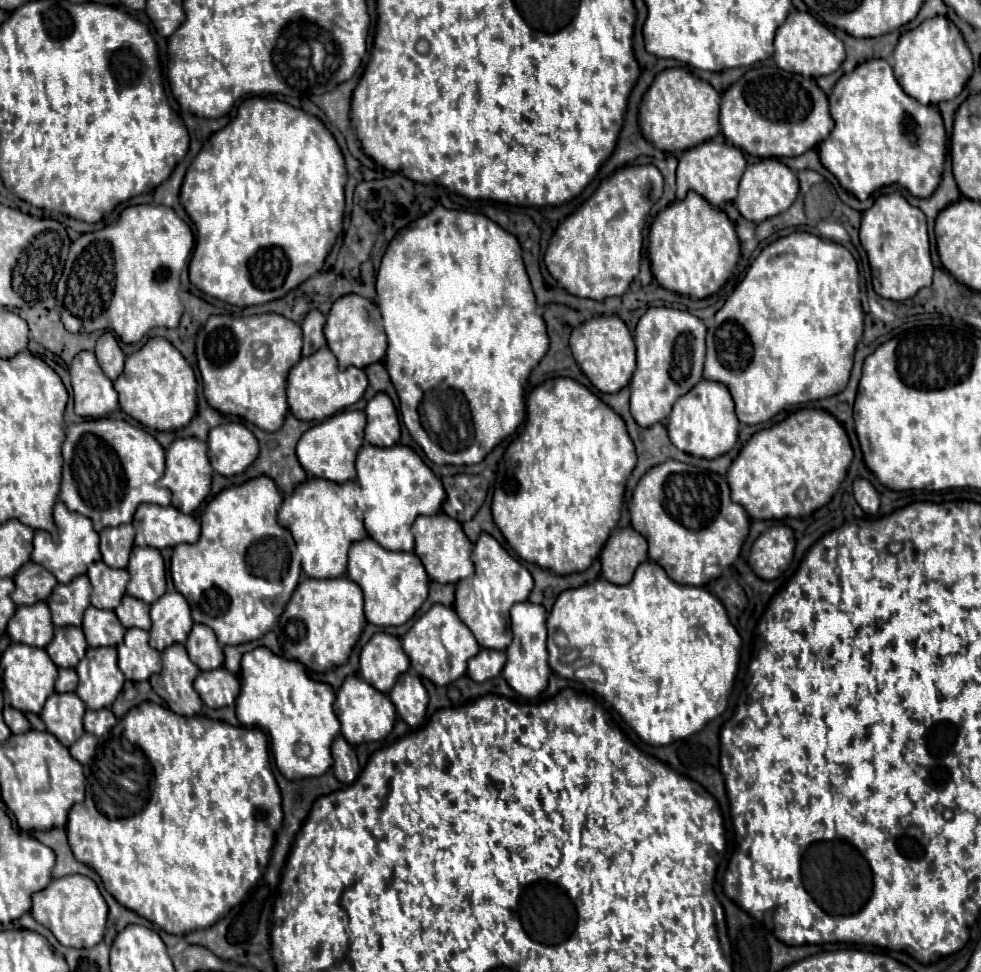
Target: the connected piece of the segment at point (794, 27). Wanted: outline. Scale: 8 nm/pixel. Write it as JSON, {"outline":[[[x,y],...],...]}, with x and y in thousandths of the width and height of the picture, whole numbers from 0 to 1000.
{"outline":[[[806,10],[800,25],[792,31],[790,37],[790,56],[788,62],[796,72],[817,76],[821,80],[835,80],[849,76],[861,62],[859,43],[837,23],[833,23],[827,14]]]}

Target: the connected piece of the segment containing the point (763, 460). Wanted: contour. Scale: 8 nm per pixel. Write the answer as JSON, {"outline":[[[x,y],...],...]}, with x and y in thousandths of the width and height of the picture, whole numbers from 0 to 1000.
{"outline":[[[821,420],[786,440],[770,444],[745,475],[741,496],[747,516],[755,519],[766,533],[817,533],[849,512],[867,473],[870,463],[859,438],[841,422]]]}

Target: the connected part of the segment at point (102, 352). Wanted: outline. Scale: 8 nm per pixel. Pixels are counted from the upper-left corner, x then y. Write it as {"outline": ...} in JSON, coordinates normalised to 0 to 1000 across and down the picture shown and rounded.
{"outline":[[[107,342],[99,350],[97,366],[99,366],[99,372],[101,372],[103,381],[107,383],[107,387],[111,387],[113,391],[119,391],[119,387],[125,383],[127,364],[123,362],[123,358],[121,358],[121,354],[113,342]]]}

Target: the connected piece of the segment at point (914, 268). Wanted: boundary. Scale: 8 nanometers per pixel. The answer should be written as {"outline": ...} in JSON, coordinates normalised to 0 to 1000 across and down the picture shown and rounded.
{"outline":[[[916,198],[896,202],[892,210],[884,218],[880,218],[876,245],[886,263],[890,296],[896,305],[918,311],[931,307],[939,296],[949,294],[951,272],[947,263],[943,220],[937,214],[929,212]]]}

